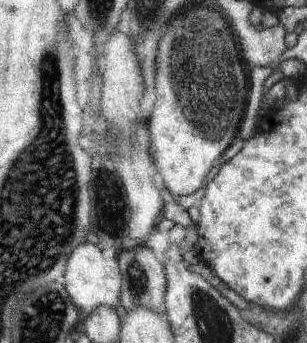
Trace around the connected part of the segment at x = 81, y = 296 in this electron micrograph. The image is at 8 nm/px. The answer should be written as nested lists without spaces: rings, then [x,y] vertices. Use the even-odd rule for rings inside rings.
[[[83,242],[70,254],[70,258],[66,262],[66,272],[62,285],[71,298],[74,308],[88,315],[94,313],[99,306],[105,305],[109,308],[115,308],[119,304],[122,276],[117,259],[106,259],[101,251],[97,245]]]

